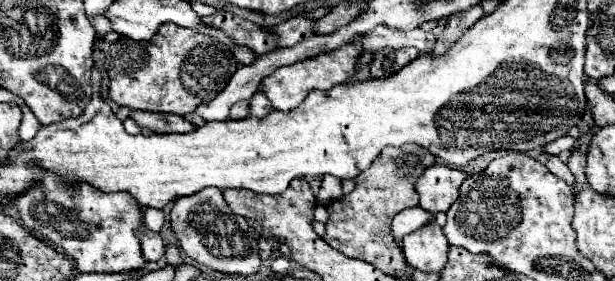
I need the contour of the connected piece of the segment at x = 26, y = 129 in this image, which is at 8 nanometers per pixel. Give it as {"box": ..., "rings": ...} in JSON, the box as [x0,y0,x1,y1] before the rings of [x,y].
{"box":[18,107,38,141],"rings":[[[22,107],[22,123],[20,123],[20,131],[18,131],[18,137],[20,141],[28,141],[36,135],[38,131],[38,125],[36,125],[36,117],[28,113],[28,107]]]}

